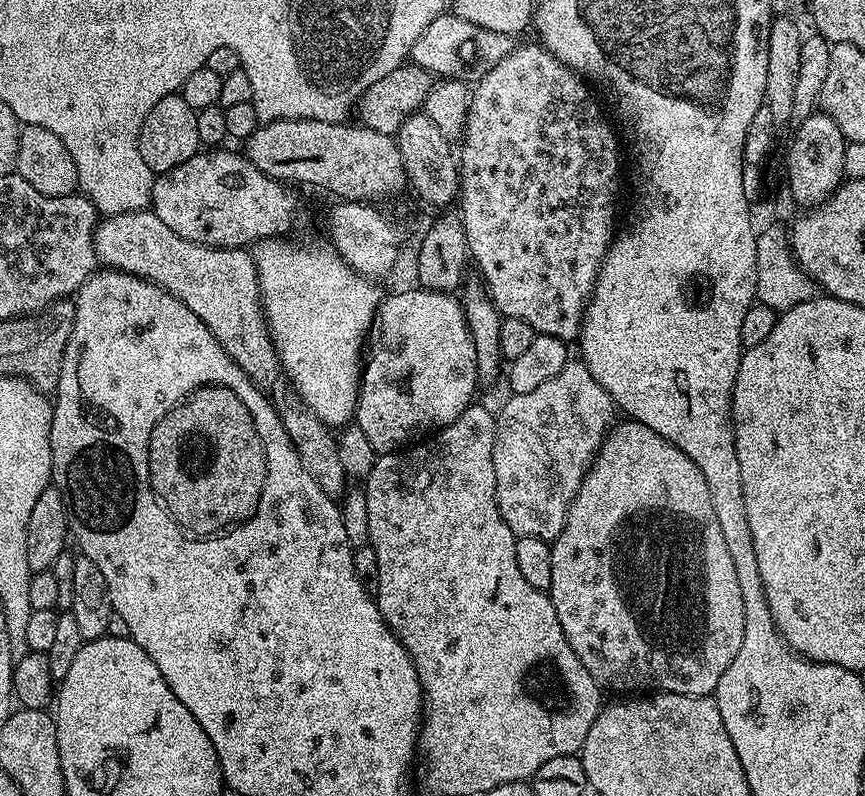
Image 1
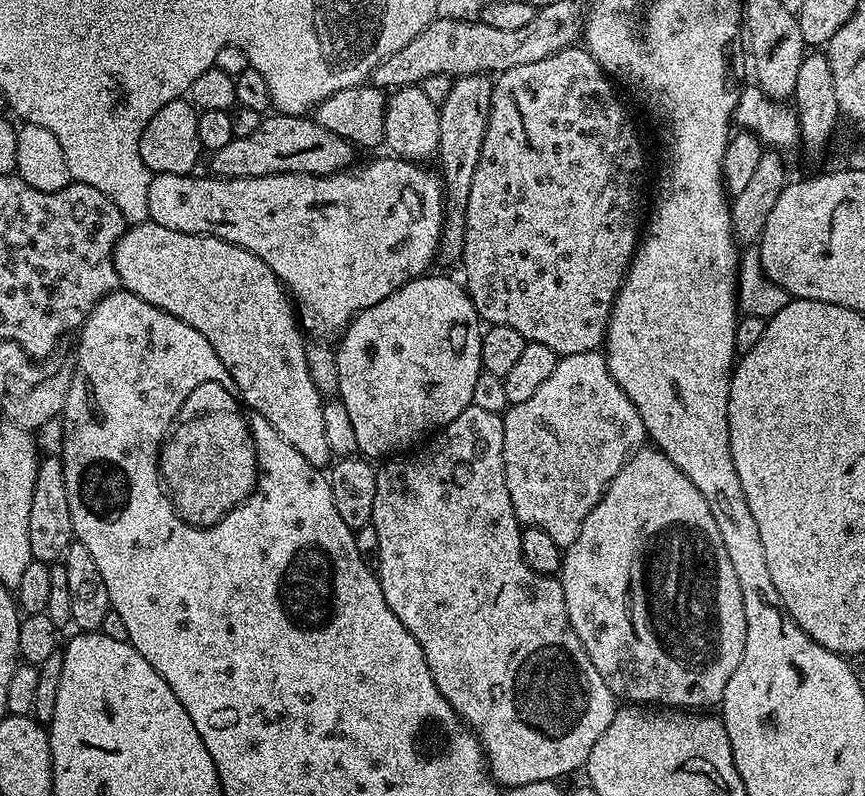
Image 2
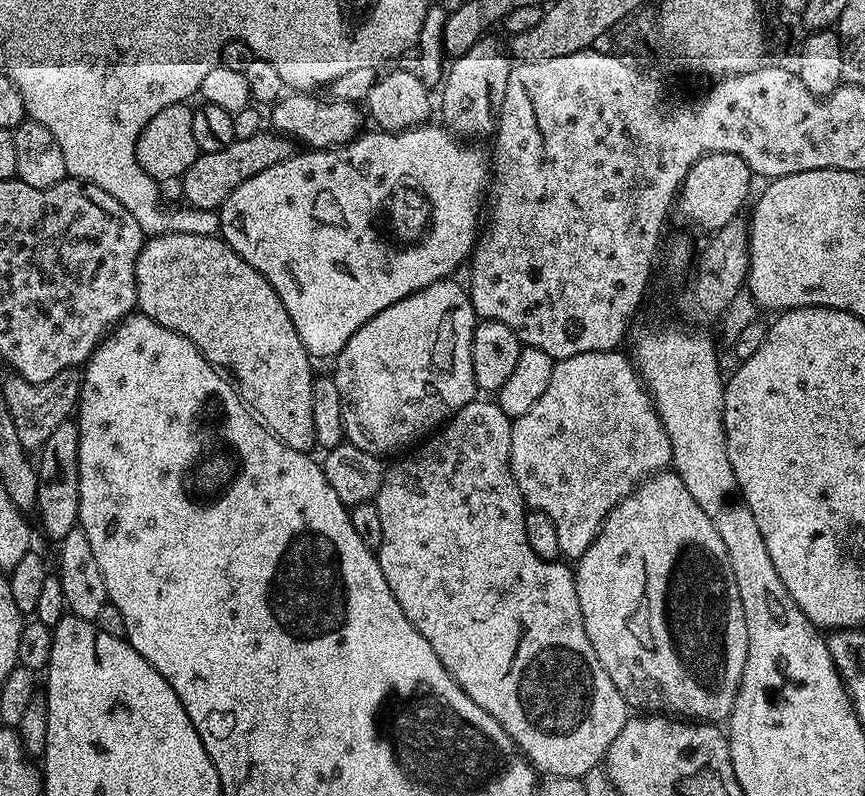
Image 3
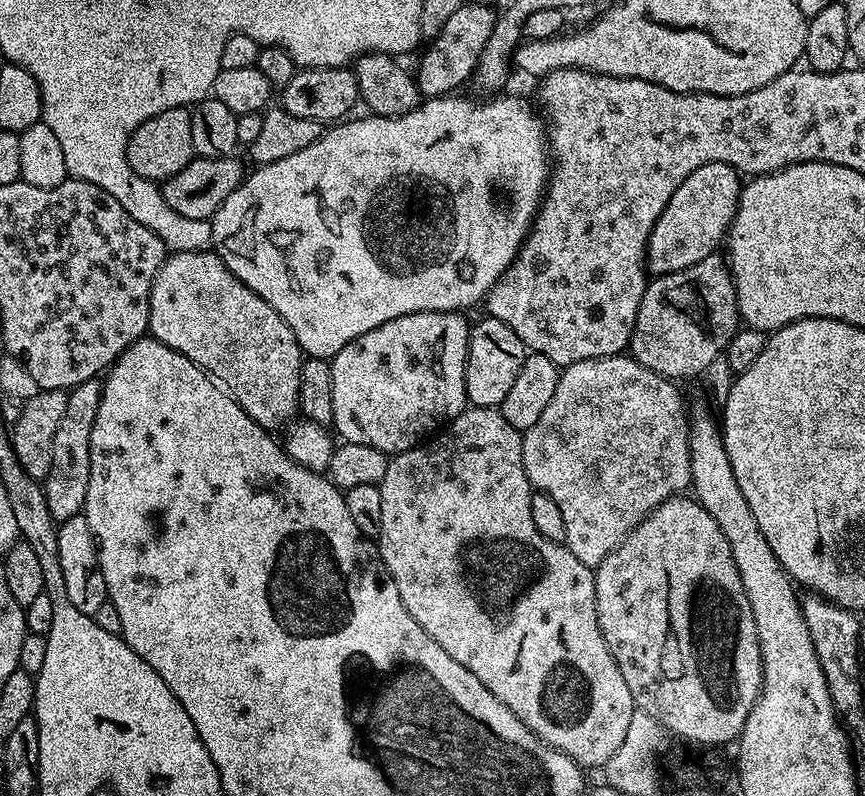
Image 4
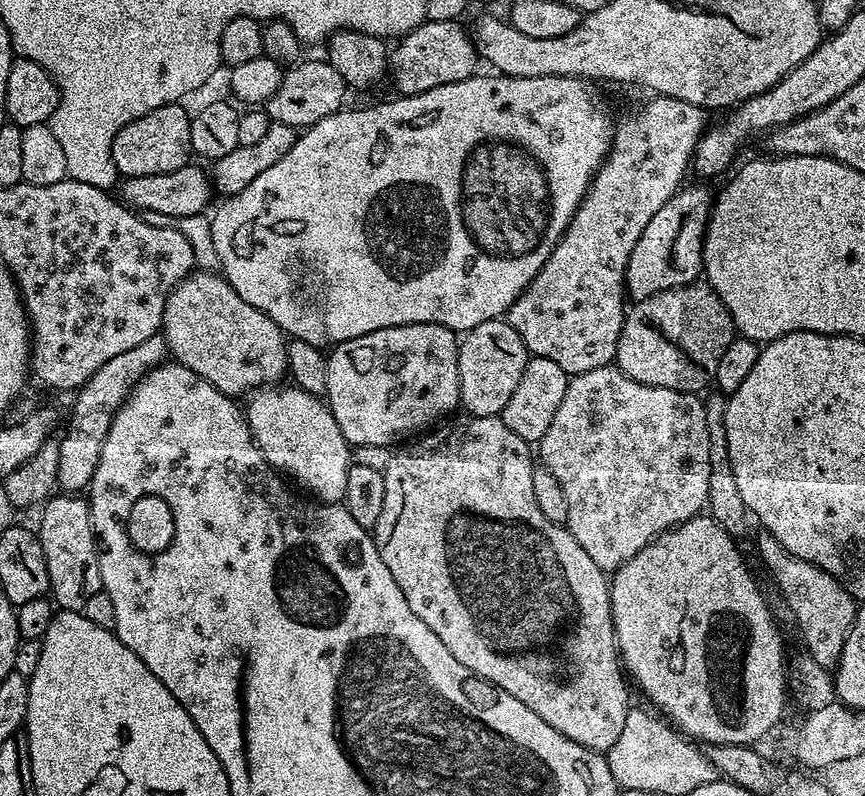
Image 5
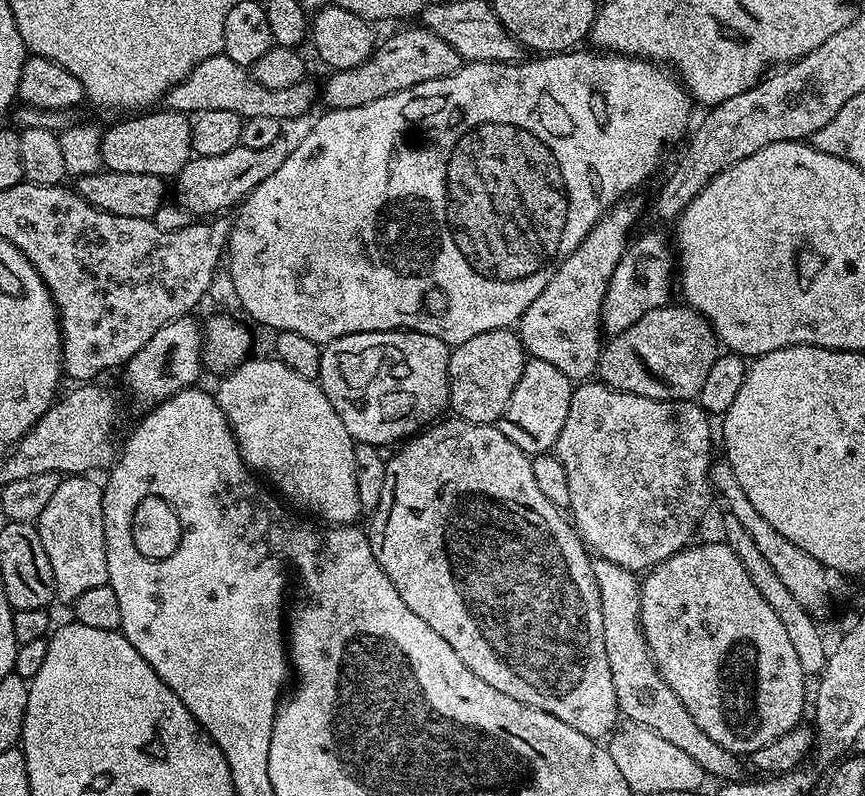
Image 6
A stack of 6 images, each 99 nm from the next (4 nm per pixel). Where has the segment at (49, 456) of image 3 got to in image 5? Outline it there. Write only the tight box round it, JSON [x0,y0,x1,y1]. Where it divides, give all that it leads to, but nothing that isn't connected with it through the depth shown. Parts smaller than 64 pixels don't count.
[56,335,169,494]

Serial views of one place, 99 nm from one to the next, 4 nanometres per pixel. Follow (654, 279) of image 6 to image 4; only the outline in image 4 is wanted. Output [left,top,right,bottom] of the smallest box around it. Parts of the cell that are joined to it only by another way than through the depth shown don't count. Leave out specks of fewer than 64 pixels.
[646,162,741,277]

